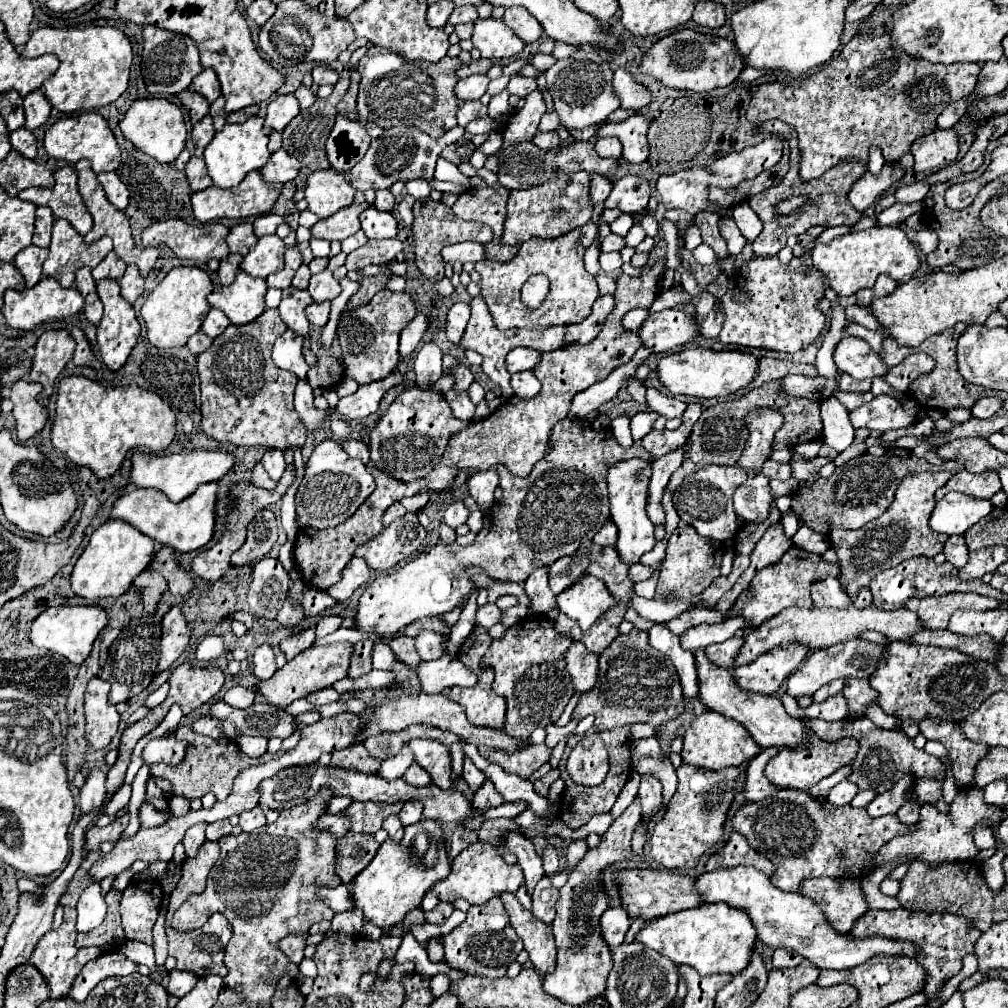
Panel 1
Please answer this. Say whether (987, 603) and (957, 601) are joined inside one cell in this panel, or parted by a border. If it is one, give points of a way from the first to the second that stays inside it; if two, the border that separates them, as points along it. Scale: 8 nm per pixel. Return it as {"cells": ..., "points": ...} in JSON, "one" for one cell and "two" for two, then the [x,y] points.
{"cells":"one","points":[[972,598]]}

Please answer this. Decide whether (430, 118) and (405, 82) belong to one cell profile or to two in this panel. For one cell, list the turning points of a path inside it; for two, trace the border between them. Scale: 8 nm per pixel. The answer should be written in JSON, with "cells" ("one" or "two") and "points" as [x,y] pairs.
{"cells":"one","points":[[412,101]]}

